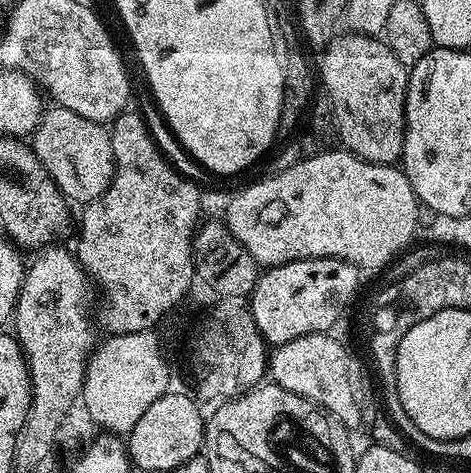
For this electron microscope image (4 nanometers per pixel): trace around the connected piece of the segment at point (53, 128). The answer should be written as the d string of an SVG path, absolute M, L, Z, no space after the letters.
M57 104L51 105L43 113L42 119L34 129L32 135L32 149L40 164L50 174L50 179L58 186L59 190L66 195L71 203L79 202L85 204L96 200L110 187L110 182L114 178L114 153L110 143L110 131L103 123L93 122L68 108Z

